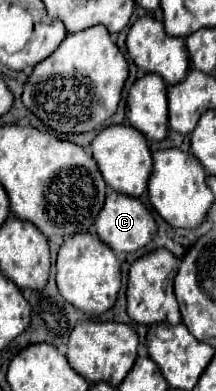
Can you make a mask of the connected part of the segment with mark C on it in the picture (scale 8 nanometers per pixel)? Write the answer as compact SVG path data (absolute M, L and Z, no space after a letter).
M119 192L107 194L103 208L99 216L95 218L95 228L97 228L97 236L115 252L135 252L143 248L145 244L149 244L157 232L157 224L151 212L147 210L147 206L141 200L127 194L119 194Z

